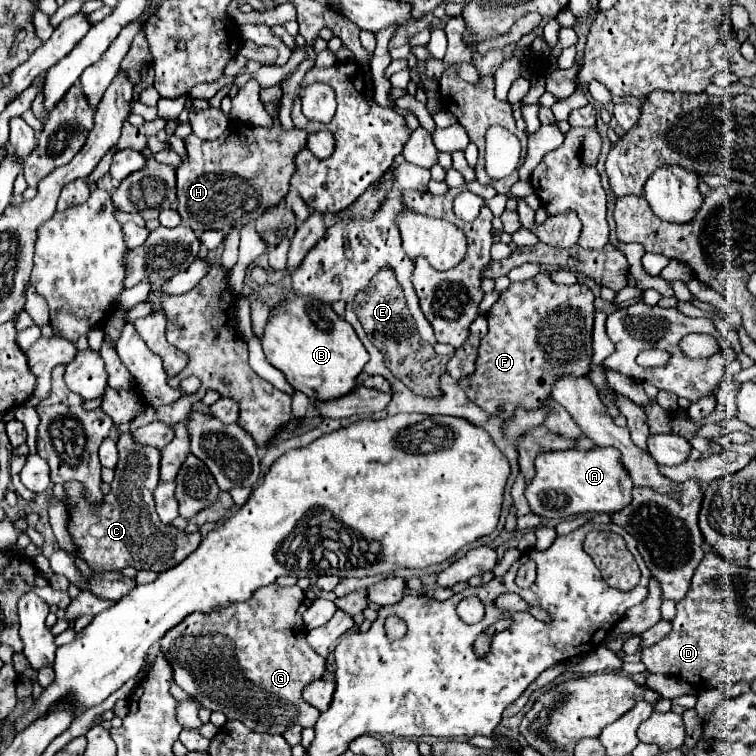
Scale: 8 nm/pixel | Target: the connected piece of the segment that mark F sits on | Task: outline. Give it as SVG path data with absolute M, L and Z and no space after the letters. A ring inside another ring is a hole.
M541 272L525 282L511 282L507 290L501 292L499 300L487 314L489 332L481 340L479 358L475 362L477 370L473 376L459 380L459 386L467 392L469 400L475 402L485 412L507 420L517 406L537 410L539 402L549 398L551 386L561 376L585 376L591 366L591 328L593 328L593 294L587 286L563 286L555 284L549 272Z

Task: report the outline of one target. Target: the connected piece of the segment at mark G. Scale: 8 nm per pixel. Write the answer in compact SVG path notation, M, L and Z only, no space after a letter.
M271 584L267 588L257 590L255 596L247 602L229 604L227 608L221 608L219 612L211 614L189 614L181 624L177 624L177 628L171 628L161 640L161 650L173 668L173 680L201 706L209 708L211 712L221 710L227 718L241 720L247 728L255 732L283 734L293 724L313 728L319 718L319 712L303 700L301 690L311 680L323 676L325 658L317 656L305 640L307 628L297 612L303 600L305 594L299 586Z

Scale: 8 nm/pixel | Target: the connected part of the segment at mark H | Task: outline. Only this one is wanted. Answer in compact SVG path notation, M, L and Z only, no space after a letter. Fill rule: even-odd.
M264 104L265 109L273 116L273 128L253 128L237 120L229 122L229 128L219 136L219 140L201 140L193 134L185 138L187 158L177 166L177 212L183 224L189 224L197 236L205 230L229 232L231 228L241 228L249 222L255 222L267 208L275 206L281 198L287 196L289 180L295 172L295 154L305 148L307 132L301 128L285 130L279 122L277 110L279 104Z

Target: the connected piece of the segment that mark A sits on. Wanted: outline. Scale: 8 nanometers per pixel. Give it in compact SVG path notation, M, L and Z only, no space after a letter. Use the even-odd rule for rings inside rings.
M593 448L587 452L541 452L535 458L535 476L525 488L533 514L541 518L565 518L585 512L613 514L623 510L631 498L631 476L625 472L621 452L615 448Z

